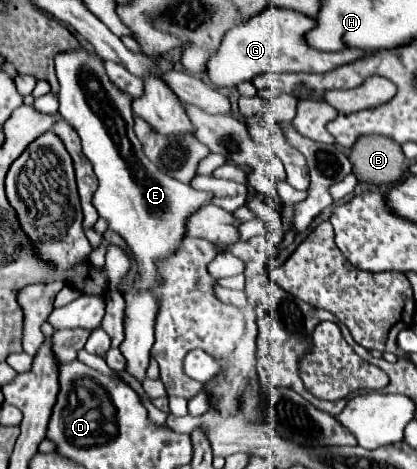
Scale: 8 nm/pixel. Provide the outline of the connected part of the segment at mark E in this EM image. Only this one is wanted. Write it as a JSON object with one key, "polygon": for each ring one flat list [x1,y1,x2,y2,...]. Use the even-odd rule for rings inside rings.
{"polygon":[[78,46,76,50,56,54,56,74,60,84,60,114,80,134,84,154,98,176,98,190,92,204,98,216,108,222,108,230,116,232,128,244,138,264,138,278,130,284,130,292,124,294,126,338,120,344,120,352,128,360,126,372,142,382,154,344,154,320,158,312,158,296,154,290,162,284,158,262,180,250,188,218,210,204,212,194,194,190,190,184,154,168,134,134,132,96,110,82,104,60,96,52],[170,236,176,236,174,248,170,248]]}

